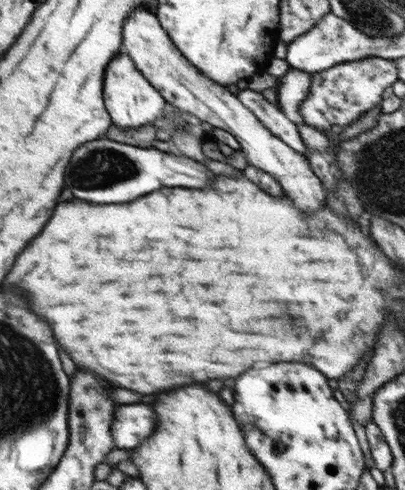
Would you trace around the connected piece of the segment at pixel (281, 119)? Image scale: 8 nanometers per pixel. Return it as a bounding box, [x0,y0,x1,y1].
[236,88,307,156]

